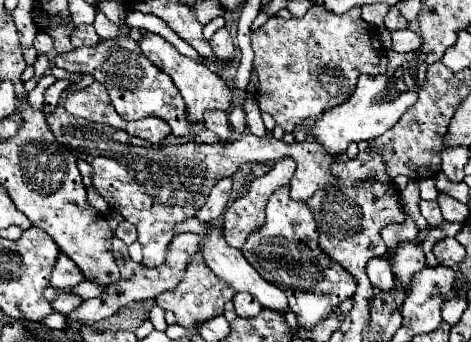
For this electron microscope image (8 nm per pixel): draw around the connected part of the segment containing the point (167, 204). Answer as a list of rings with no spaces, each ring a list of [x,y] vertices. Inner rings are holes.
[[[63,99],[53,113],[45,113],[45,119],[55,139],[77,159],[83,159],[93,167],[93,185],[105,197],[109,207],[135,225],[137,241],[143,247],[143,265],[147,267],[159,267],[165,261],[167,247],[173,239],[173,225],[195,217],[211,187],[219,179],[231,177],[243,163],[271,161],[289,155],[297,163],[297,175],[301,177],[297,193],[291,193],[291,199],[295,201],[307,201],[317,189],[327,183],[337,183],[329,173],[333,157],[327,155],[323,145],[313,139],[287,145],[275,137],[261,139],[251,133],[243,133],[233,143],[155,145],[139,137],[129,137],[125,131],[101,127],[87,119],[69,115],[63,107]],[[129,139],[131,143],[127,143]]]

